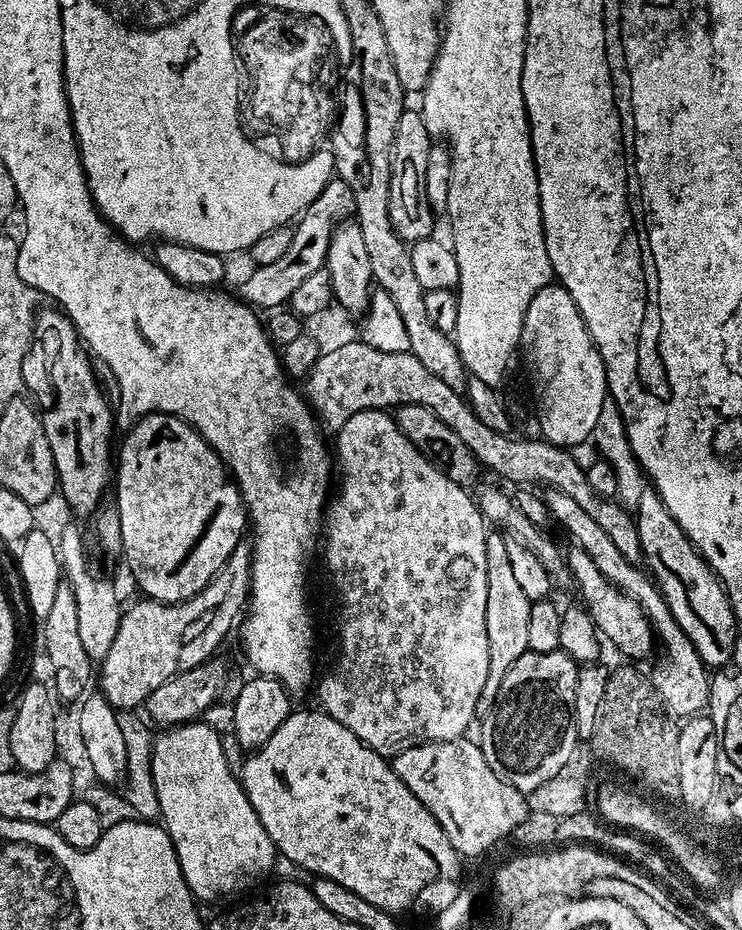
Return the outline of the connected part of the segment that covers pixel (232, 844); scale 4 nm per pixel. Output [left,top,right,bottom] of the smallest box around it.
[152,723,278,903]

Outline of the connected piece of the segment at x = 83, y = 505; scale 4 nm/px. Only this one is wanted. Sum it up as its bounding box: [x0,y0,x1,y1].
[36,307,114,517]

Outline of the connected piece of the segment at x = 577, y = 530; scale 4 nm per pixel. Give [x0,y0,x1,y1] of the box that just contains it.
[542,488,709,718]

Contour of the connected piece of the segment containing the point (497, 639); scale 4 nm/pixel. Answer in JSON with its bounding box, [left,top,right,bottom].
[476,534,533,718]

